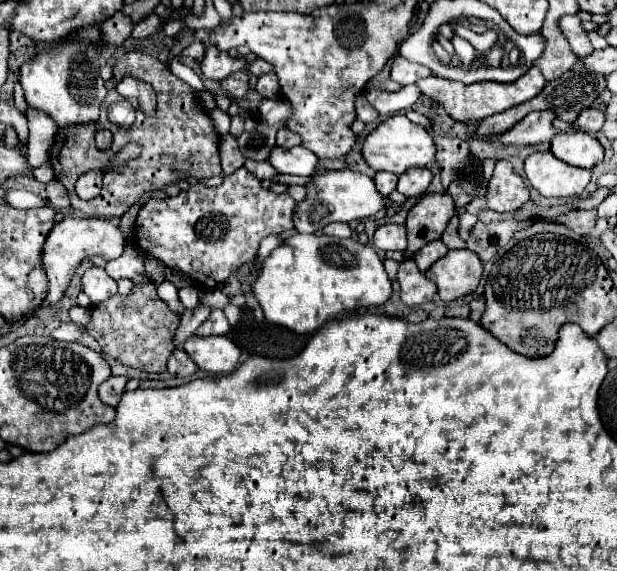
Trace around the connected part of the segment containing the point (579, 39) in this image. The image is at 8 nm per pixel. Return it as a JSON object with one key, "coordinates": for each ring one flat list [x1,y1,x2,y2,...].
{"coordinates":[[563,16,563,20,559,20,559,28,561,28,563,36,567,38,567,42,571,46,571,52,577,58,585,58,585,56,589,56,593,52,593,46,587,40,585,30,581,28,579,16]]}

